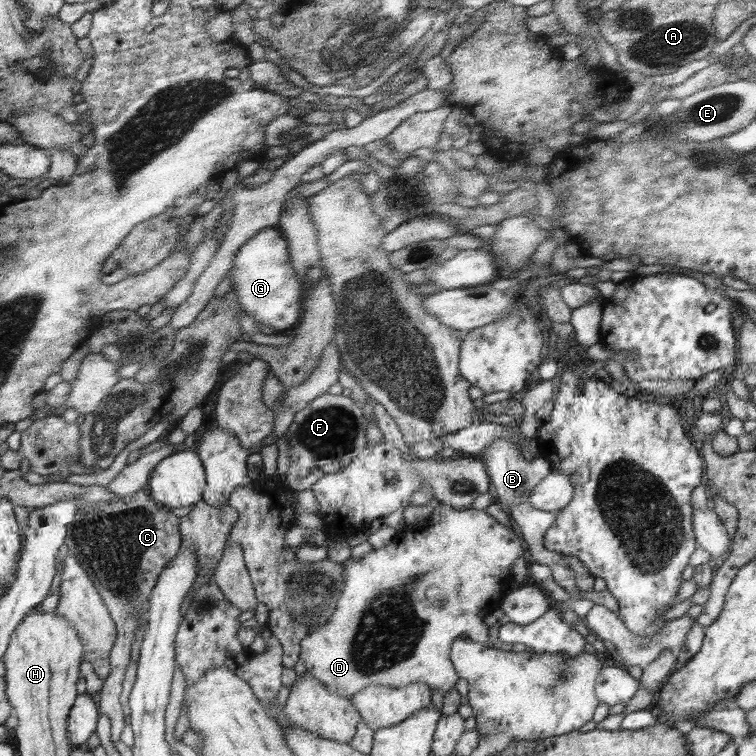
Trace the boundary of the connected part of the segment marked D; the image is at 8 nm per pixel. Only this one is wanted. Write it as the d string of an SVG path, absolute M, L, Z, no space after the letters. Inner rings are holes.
M438 503L432 511L430 518L420 521L414 526L405 526L396 532L390 544L379 549L372 549L361 559L354 561L352 557L344 562L343 570L345 581L343 592L339 599L338 606L331 619L310 635L304 637L302 642L302 654L300 660L304 660L306 671L316 677L322 685L328 686L328 690L336 693L336 697L351 697L356 695L364 688L372 687L372 685L386 685L390 688L403 688L413 683L423 683L431 688L431 691L440 689L442 695L450 693L452 689L456 689L456 684L460 684L459 673L451 664L451 648L454 642L460 638L476 641L477 644L491 646L490 636L488 636L489 626L484 620L488 620L488 616L492 616L492 612L496 612L500 608L503 598L512 592L512 582L516 580L516 564L520 564L520 560L528 560L528 543L521 535L521 531L517 530L516 524L512 523L512 528L508 524L501 524L500 520L496 520L496 516L492 516L492 512L486 509L457 509L452 505Z

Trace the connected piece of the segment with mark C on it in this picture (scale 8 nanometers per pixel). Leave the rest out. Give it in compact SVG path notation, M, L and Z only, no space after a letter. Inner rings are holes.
M140 489L129 500L108 503L104 506L94 506L94 502L82 503L76 512L77 517L66 531L64 544L68 546L68 553L77 557L80 566L90 576L117 628L116 641L110 652L110 675L96 694L100 710L111 721L111 741L115 743L120 741L120 733L127 726L120 696L126 669L131 662L132 644L136 640L134 632L142 624L141 606L150 598L164 567L181 550L182 537L179 533L181 518L150 498L147 489Z

